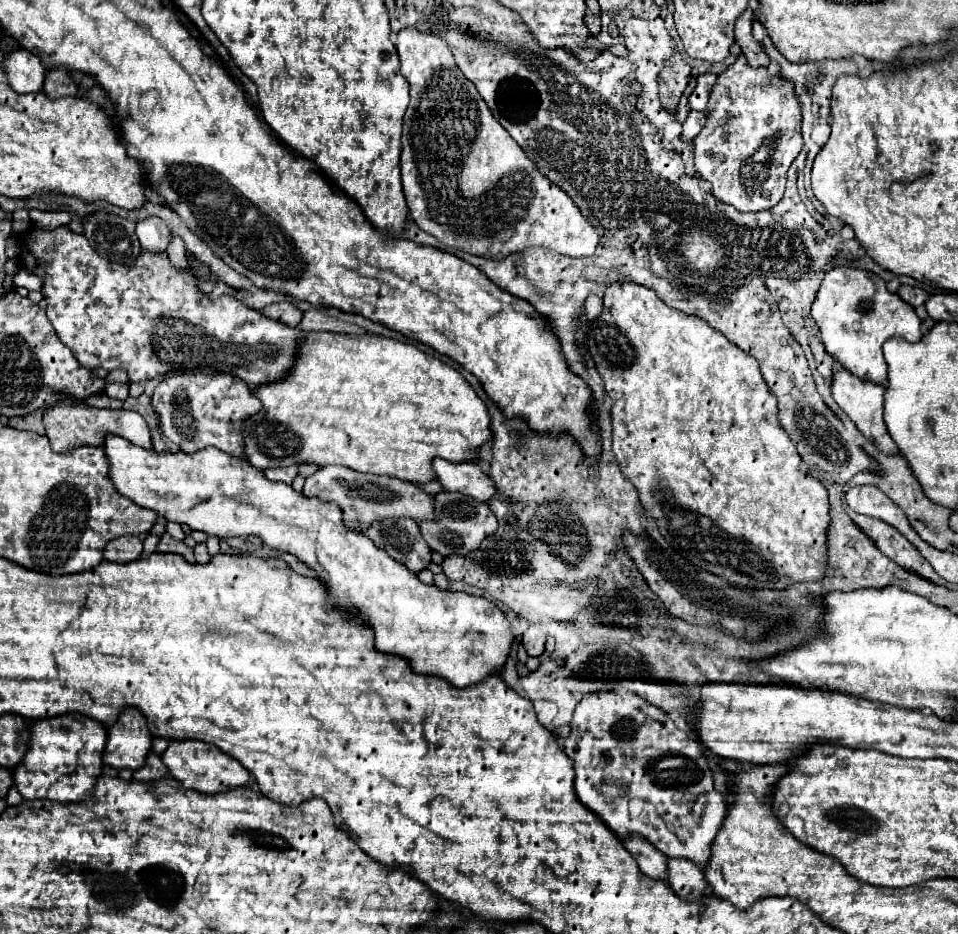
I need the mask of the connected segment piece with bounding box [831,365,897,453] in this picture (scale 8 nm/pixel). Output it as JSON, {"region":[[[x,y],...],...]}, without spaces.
{"region":[[[835,365],[833,377],[831,377],[831,393],[833,393],[833,399],[837,401],[837,405],[849,415],[849,419],[859,427],[859,431],[869,441],[873,441],[885,453],[897,453],[897,445],[893,443],[891,435],[887,431],[887,425],[883,421],[883,393],[885,393],[883,385],[859,379],[857,375],[851,375],[847,369]]]}

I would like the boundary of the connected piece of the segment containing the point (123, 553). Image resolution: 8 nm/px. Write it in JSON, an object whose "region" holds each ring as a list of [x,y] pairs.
{"region":[[[125,535],[121,539],[113,539],[113,543],[105,547],[105,559],[113,563],[129,563],[139,559],[141,551],[143,551],[143,543],[139,541],[139,537]]]}

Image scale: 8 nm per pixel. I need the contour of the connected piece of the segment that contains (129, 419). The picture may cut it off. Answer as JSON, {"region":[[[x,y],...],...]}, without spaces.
{"region":[[[61,399],[61,401],[57,401],[57,407],[49,407],[45,411],[43,423],[45,423],[45,429],[47,429],[51,449],[55,453],[67,453],[67,451],[83,447],[83,445],[103,447],[107,435],[119,435],[119,437],[123,437],[123,439],[127,439],[127,441],[131,441],[131,443],[135,443],[139,447],[145,447],[145,449],[153,451],[149,427],[147,427],[145,419],[135,411],[93,409],[93,407],[87,407],[83,401]]]}

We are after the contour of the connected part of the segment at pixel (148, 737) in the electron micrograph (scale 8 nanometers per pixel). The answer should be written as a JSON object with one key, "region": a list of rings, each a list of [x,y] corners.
{"region":[[[129,709],[121,713],[121,719],[113,727],[109,727],[103,763],[115,769],[137,771],[145,765],[151,747],[153,735],[149,733],[145,715],[137,709]]]}

